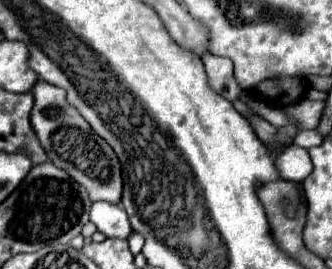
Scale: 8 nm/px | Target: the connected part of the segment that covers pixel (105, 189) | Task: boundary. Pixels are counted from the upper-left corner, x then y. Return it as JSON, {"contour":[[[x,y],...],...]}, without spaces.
{"contour":[[[38,80],[32,86],[32,96],[34,96],[34,108],[30,112],[30,124],[32,130],[36,132],[44,152],[48,154],[48,160],[56,164],[58,168],[66,170],[74,180],[78,180],[90,194],[90,200],[106,200],[112,204],[118,204],[122,196],[122,172],[120,172],[120,162],[110,148],[92,128],[78,116],[76,108],[70,108],[66,104],[66,92],[58,86],[50,86],[44,80]]]}

